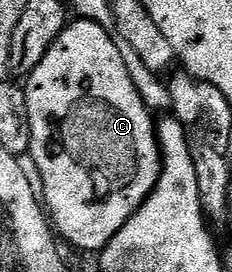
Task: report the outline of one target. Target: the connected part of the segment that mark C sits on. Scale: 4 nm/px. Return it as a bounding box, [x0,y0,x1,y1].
[26,20,160,252]

